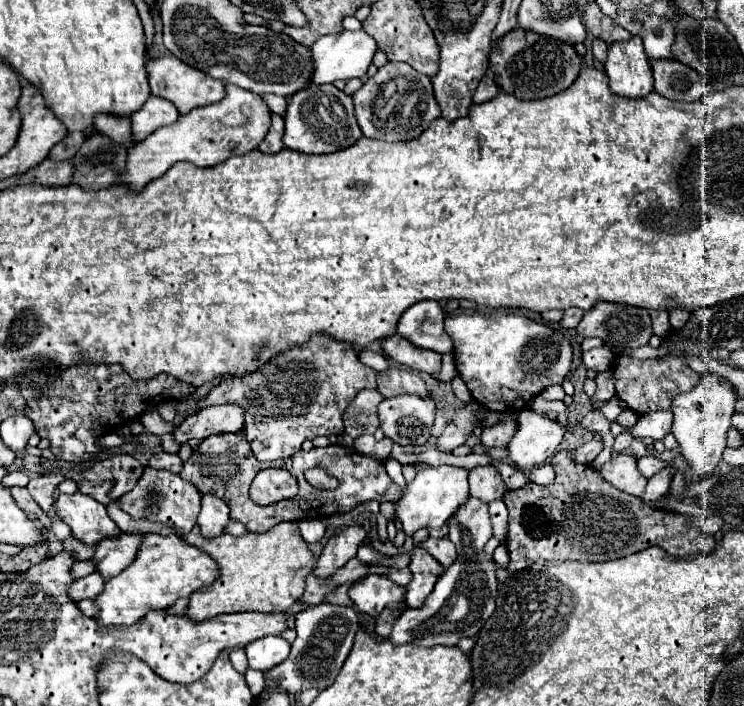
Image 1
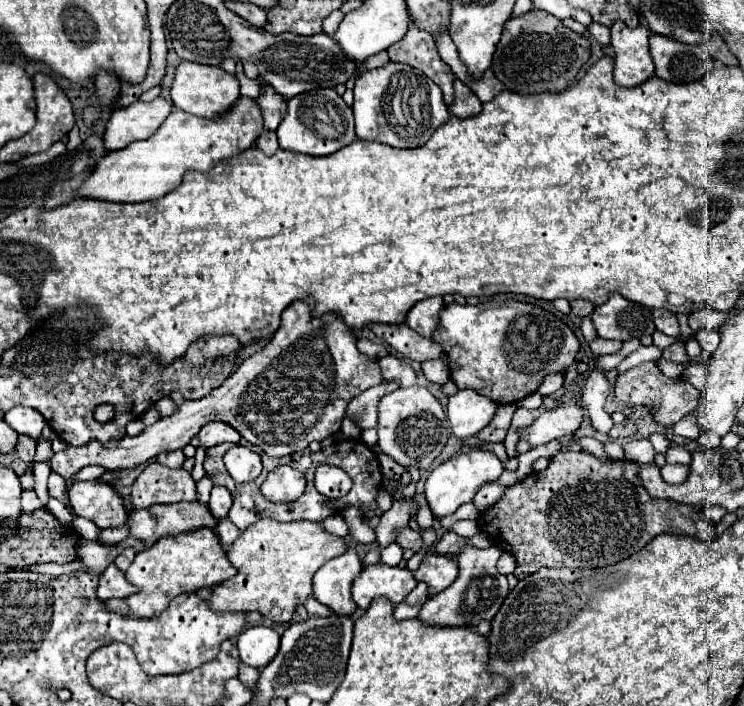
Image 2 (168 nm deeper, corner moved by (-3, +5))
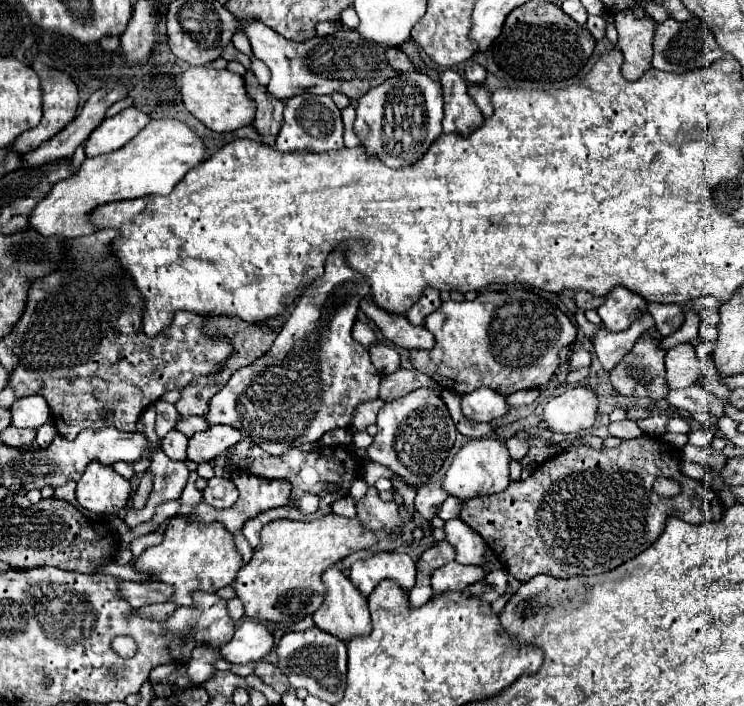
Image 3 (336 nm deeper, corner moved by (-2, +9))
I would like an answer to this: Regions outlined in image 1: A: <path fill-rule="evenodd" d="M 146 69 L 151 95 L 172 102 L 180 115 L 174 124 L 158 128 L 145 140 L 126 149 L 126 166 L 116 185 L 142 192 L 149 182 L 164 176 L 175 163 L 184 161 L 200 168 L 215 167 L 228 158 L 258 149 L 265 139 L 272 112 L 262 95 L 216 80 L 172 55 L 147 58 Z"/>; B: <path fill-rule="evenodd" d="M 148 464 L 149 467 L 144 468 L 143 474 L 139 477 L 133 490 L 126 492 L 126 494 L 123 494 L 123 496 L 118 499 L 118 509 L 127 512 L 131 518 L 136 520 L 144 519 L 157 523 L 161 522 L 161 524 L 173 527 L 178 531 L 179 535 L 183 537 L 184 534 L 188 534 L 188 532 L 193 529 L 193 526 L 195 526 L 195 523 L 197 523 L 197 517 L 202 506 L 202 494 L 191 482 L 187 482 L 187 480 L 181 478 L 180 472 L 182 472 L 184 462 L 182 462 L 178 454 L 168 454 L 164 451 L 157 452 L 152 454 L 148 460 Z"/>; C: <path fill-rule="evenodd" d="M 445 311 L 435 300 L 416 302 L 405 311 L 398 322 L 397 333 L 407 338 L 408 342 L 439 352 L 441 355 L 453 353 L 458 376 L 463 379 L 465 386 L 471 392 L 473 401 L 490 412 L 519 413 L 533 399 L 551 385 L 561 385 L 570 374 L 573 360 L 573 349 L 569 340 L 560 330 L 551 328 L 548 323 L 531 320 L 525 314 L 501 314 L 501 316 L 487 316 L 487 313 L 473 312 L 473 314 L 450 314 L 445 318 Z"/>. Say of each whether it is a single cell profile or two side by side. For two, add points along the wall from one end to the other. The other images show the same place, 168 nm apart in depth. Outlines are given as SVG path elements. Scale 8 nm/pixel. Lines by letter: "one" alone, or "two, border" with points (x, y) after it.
A: two, border (226, 83), (224, 86), (225, 95), (220, 100), (200, 105), (180, 115)
B: two, border (149, 467), (165, 469), (179, 475)
C: two, border (445, 318), (443, 320), (443, 327), (452, 341), (452, 352)

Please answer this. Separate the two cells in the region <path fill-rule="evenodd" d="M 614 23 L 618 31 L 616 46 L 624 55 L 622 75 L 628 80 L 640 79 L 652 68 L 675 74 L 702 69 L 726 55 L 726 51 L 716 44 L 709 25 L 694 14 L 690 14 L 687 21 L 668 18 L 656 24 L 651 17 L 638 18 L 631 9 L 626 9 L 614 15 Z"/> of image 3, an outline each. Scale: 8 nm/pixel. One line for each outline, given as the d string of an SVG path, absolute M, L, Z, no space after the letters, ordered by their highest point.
M631 9L614 15L618 31L616 46L624 55L622 75L625 79L640 79L652 69L653 41L656 21L649 16L638 18Z
M690 14L687 21L668 18L656 24L653 49L652 68L675 74L702 69L726 55L726 51L716 44L715 35L709 25L694 14Z

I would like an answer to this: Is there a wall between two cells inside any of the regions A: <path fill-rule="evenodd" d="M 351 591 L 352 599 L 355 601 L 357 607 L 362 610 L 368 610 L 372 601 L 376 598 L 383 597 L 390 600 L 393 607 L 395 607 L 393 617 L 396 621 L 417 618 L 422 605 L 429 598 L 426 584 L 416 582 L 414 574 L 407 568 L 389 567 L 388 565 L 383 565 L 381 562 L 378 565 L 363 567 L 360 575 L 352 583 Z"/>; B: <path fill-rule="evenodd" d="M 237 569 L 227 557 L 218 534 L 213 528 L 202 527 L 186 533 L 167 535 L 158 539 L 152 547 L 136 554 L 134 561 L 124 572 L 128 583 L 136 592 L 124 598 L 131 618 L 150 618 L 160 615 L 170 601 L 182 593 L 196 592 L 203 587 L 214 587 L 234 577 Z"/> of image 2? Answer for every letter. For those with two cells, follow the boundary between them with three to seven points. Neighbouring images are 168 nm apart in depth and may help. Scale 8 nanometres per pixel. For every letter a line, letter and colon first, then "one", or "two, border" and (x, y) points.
A: two, border (417, 582), (415, 587), (395, 607)
B: one

